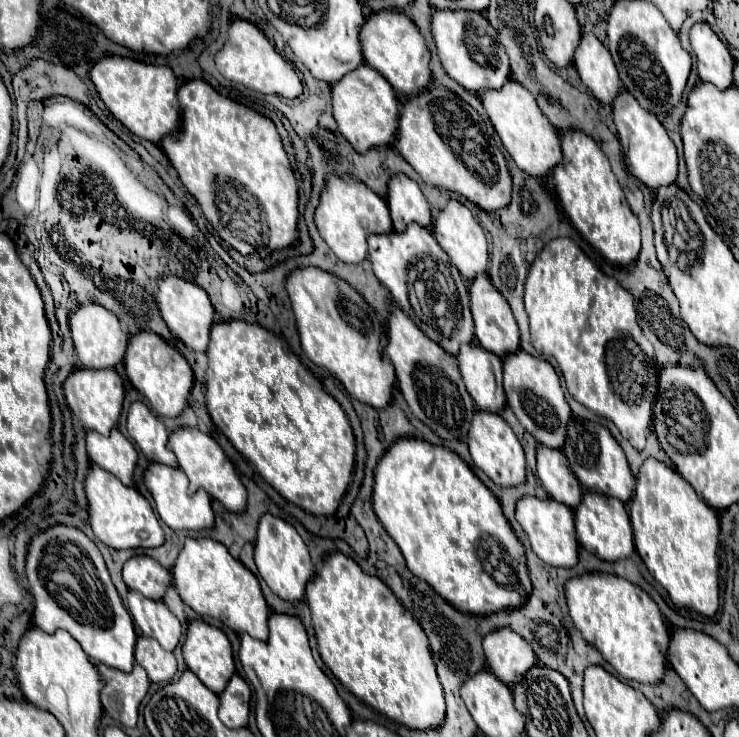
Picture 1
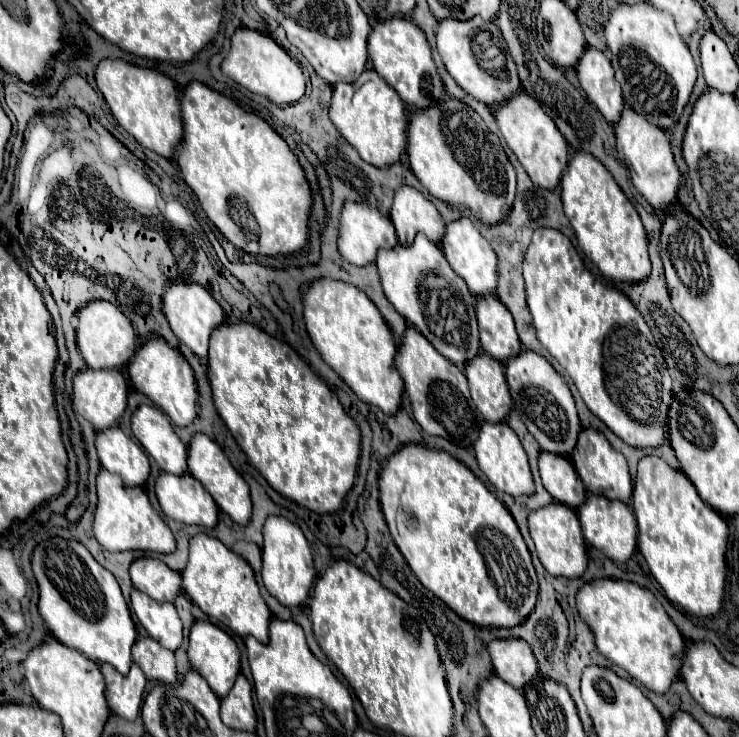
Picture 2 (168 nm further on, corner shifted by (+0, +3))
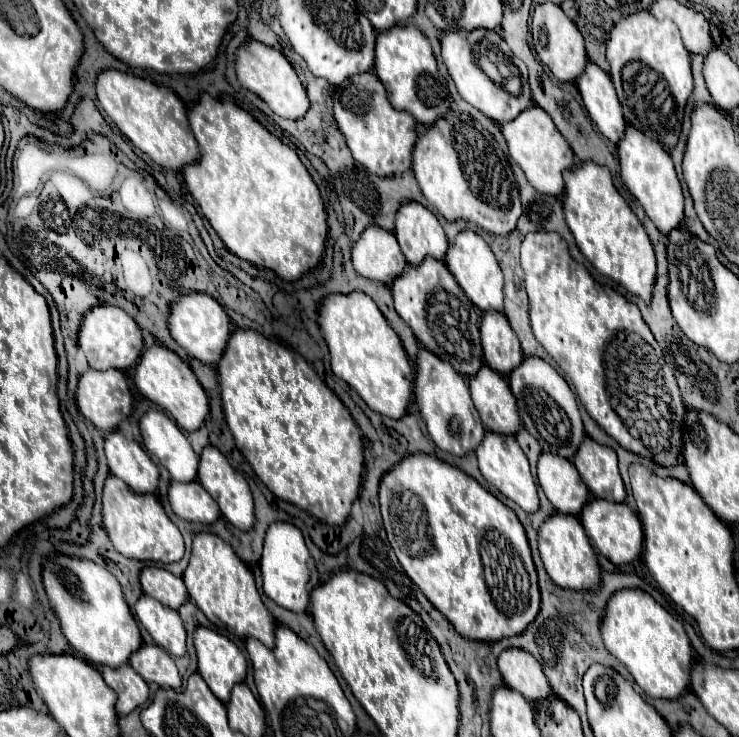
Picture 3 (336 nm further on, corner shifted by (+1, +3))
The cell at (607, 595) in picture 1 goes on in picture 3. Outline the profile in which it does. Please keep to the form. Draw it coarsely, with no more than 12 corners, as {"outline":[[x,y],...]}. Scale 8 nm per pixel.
{"outline":[[642,589],[608,599],[602,641],[646,695],[676,699],[694,661]]}

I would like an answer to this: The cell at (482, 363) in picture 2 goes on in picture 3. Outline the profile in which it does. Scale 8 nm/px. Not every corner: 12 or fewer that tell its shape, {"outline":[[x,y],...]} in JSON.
{"outline":[[484,365],[468,385],[482,425],[514,435],[508,381]]}

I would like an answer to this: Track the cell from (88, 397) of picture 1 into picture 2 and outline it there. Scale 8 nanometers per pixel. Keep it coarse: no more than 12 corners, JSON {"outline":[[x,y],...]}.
{"outline":[[85,369],[73,379],[73,409],[97,431],[127,407],[117,369]]}

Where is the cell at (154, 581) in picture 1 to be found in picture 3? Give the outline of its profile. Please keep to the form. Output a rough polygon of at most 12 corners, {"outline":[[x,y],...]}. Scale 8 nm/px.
{"outline":[[144,567],[146,595],[172,609],[188,599],[182,577]]}

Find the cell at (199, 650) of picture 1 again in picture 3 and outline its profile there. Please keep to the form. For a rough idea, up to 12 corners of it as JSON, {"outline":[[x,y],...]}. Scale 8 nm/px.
{"outline":[[194,631],[198,673],[226,703],[246,677],[246,659],[228,637]]}

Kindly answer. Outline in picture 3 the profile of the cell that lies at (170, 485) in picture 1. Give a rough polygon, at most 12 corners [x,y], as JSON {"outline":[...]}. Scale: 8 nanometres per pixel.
{"outline":[[172,481],[168,501],[184,521],[214,523],[218,503],[198,481]]}

